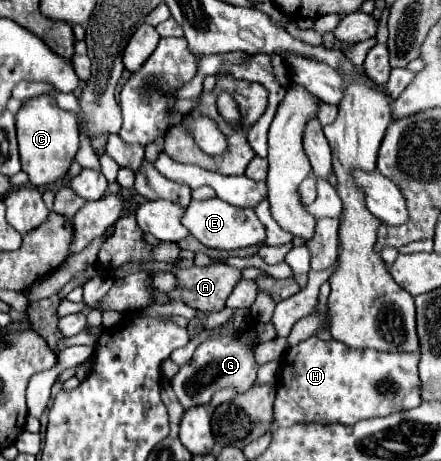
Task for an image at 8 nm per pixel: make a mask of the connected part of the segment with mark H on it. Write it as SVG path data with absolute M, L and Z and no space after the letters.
M310 337L290 347L290 351L282 359L278 393L274 401L274 421L280 427L290 427L298 423L354 425L362 419L388 417L398 411L412 409L422 403L418 361L420 353L382 353L376 349L352 349L336 339L322 341L318 337Z

